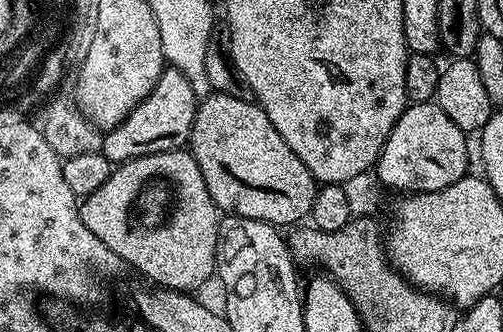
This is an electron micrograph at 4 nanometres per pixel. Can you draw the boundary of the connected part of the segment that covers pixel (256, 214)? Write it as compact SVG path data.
M218 92L208 94L198 103L189 149L197 160L197 168L201 168L201 176L205 176L205 188L209 188L213 204L224 215L236 214L249 220L261 220L276 228L294 227L310 215L316 180L309 168L301 164L301 156L281 140L281 132L273 128L273 120L269 120L254 101Z

